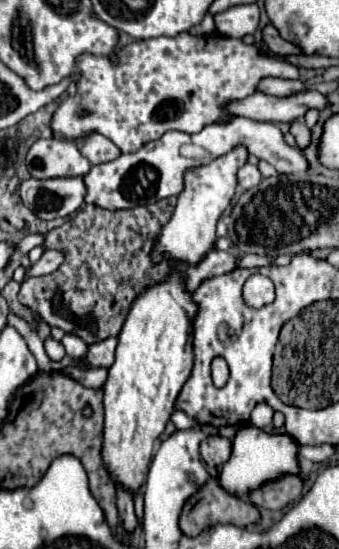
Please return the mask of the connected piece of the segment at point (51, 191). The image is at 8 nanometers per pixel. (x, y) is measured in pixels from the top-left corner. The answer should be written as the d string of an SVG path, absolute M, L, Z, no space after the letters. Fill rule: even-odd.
M81 177L57 179L25 179L19 185L23 205L41 219L67 217L77 211L85 197L85 183Z

